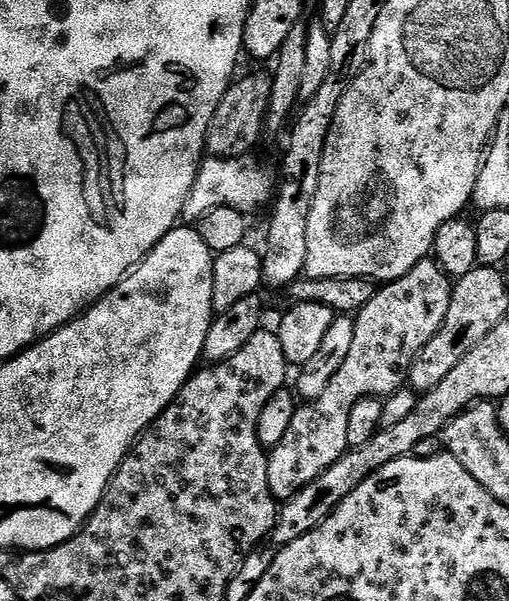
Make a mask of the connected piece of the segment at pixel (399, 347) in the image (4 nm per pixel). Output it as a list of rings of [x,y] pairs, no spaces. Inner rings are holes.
[[[427,258],[412,266],[400,279],[383,283],[375,291],[372,302],[357,312],[356,334],[344,366],[332,374],[332,382],[324,386],[317,398],[305,401],[296,410],[284,438],[269,449],[268,486],[275,500],[291,500],[312,478],[320,478],[332,462],[348,451],[348,414],[356,402],[385,398],[404,387],[416,354],[432,342],[448,314],[451,287],[451,277],[443,272],[441,265]]]

